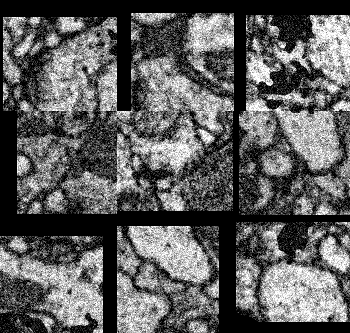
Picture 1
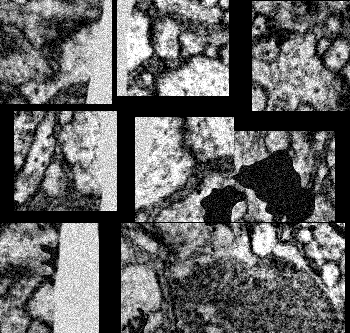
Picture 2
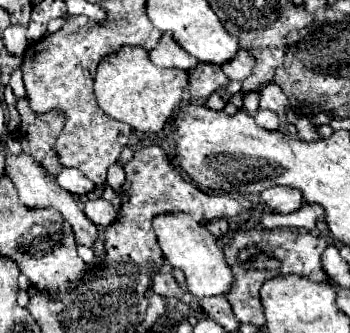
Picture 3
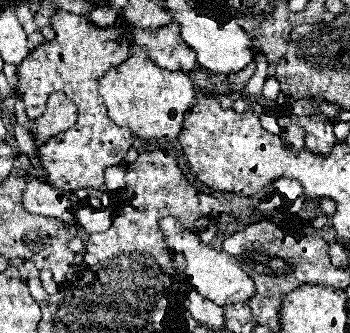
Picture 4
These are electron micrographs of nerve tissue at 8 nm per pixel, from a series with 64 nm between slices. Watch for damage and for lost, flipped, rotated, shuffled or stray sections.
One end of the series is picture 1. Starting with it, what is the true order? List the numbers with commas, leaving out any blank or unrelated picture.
1, 3, 4, 2

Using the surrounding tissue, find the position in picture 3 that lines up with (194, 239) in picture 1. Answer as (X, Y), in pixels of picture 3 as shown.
(208, 13)

